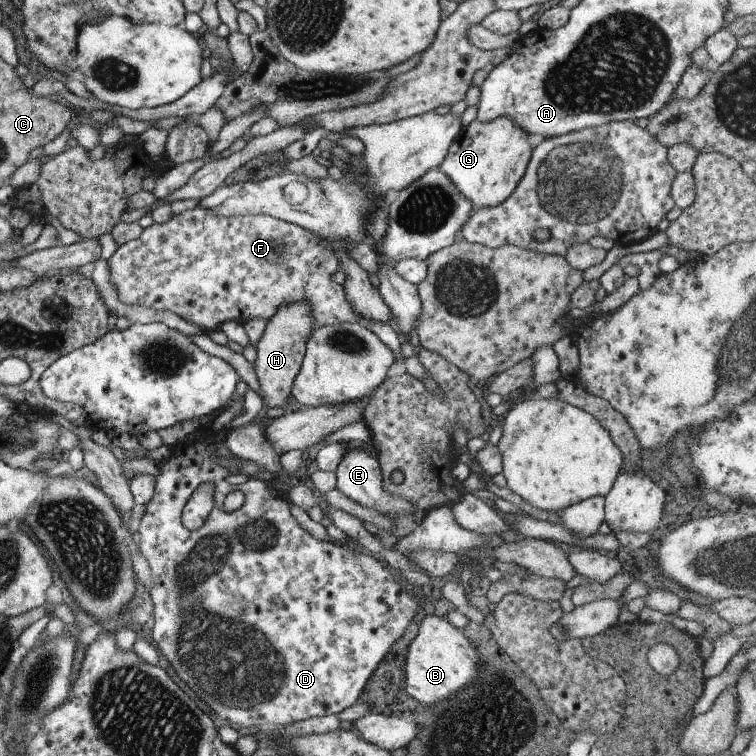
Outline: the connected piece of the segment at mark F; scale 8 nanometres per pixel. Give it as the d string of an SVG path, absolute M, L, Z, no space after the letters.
M197 205L194 208L182 211L179 214L173 215L169 222L161 224L152 223L144 228L135 240L129 240L125 244L118 246L111 256L107 259L109 266L109 282L113 284L115 292L117 292L117 300L123 302L125 306L143 306L143 308L152 308L153 310L163 310L163 312L173 312L177 316L181 316L183 320L187 320L189 324L197 326L203 333L213 332L220 328L223 322L227 320L235 320L243 325L251 318L263 318L269 320L279 306L287 306L293 302L309 302L311 304L311 318L313 318L314 328L319 326L331 326L333 324L341 324L341 322L357 322L361 323L361 316L357 312L353 312L353 308L347 304L345 294L343 294L342 285L332 282L331 276L335 274L338 268L338 255L331 252L329 248L325 248L325 244L319 240L316 234L310 233L308 230L300 226L288 223L281 219L273 218L269 215L237 215L237 216L217 216L207 208L199 208Z

